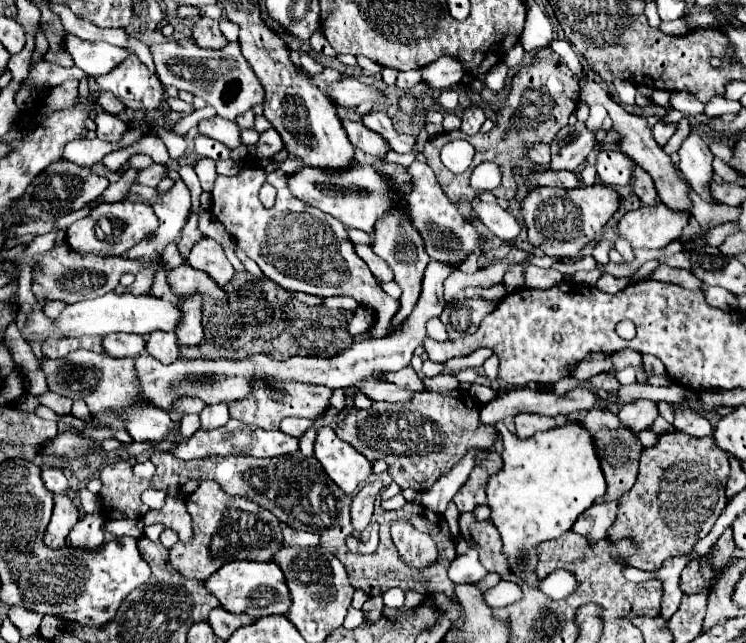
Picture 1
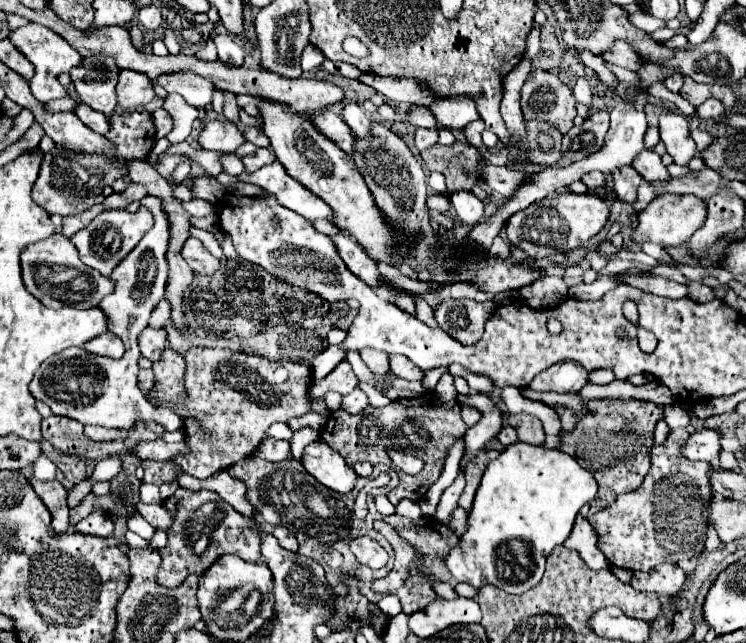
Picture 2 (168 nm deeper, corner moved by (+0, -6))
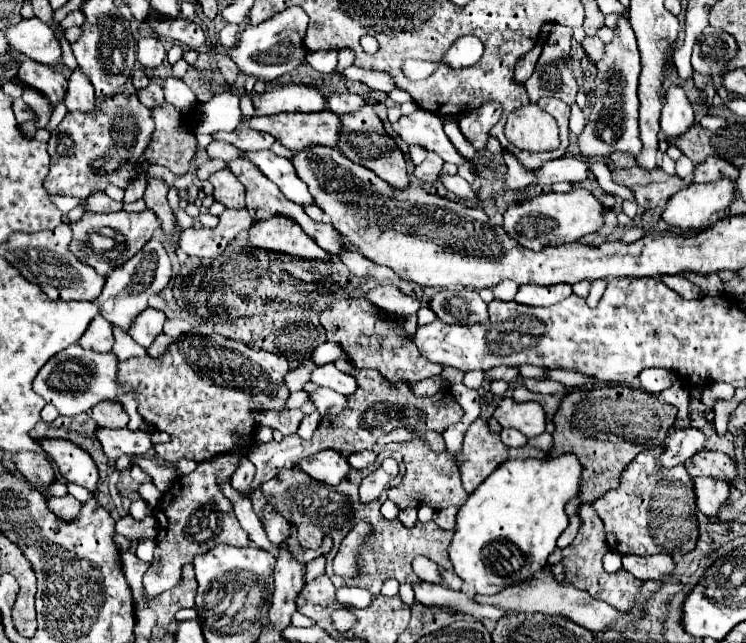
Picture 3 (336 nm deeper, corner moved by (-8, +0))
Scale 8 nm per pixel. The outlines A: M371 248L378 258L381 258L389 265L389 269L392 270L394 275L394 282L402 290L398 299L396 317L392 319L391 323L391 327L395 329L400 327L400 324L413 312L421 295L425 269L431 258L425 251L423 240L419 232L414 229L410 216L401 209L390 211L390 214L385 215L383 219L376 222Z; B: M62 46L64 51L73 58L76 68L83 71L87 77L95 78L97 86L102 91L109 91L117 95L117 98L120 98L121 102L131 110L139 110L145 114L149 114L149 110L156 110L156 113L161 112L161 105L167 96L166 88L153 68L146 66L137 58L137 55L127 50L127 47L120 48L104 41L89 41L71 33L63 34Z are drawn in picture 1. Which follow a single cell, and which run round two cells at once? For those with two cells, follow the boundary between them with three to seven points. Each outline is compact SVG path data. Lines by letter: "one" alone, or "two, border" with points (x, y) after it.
A: one
B: two, border (134, 55), (127, 57), (119, 65), (107, 73), (99, 75), (96, 79)

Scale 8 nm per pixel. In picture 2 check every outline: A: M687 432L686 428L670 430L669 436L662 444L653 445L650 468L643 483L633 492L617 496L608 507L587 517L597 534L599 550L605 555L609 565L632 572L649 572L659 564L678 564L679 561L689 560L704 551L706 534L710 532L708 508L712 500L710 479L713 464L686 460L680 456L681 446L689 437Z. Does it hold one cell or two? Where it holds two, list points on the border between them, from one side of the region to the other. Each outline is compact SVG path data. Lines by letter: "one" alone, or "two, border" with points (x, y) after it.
A: one

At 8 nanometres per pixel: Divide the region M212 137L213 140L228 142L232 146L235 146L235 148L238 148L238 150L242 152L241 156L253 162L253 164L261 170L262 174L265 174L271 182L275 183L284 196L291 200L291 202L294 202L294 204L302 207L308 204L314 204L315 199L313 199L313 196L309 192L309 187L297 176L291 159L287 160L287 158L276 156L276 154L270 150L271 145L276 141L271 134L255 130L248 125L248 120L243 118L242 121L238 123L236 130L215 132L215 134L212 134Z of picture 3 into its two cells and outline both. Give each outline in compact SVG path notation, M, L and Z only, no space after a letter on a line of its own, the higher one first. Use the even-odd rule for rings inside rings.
M244 118L238 123L236 130L215 132L212 137L213 140L228 142L242 153L271 149L276 141L271 134L250 127L248 120Z
M270 149L243 152L241 156L253 162L294 204L302 207L314 204L315 199L309 192L309 187L297 176L291 159L276 156Z

